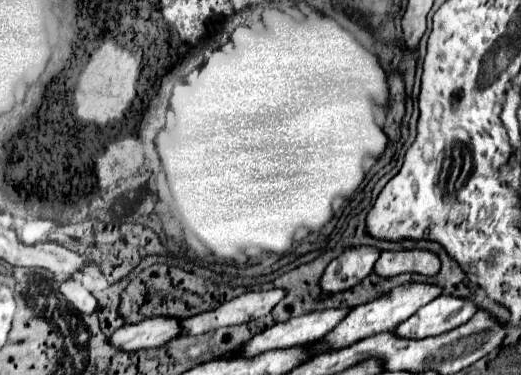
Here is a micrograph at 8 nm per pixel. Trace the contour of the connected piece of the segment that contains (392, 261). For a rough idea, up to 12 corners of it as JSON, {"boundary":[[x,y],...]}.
{"boundary":[[387,251],[373,271],[435,277],[439,259],[431,251]]}

